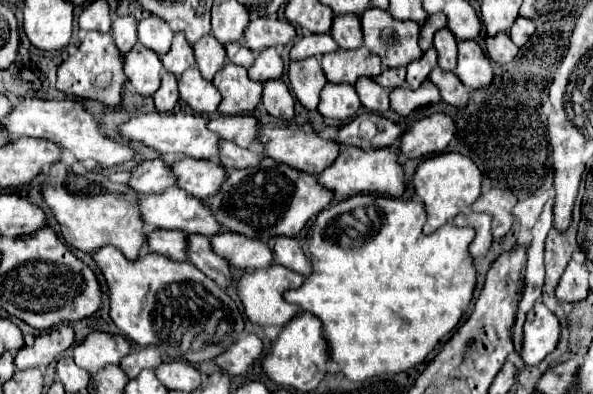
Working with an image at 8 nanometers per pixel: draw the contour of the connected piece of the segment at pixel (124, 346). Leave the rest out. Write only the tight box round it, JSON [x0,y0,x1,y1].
[74,332,130,374]

